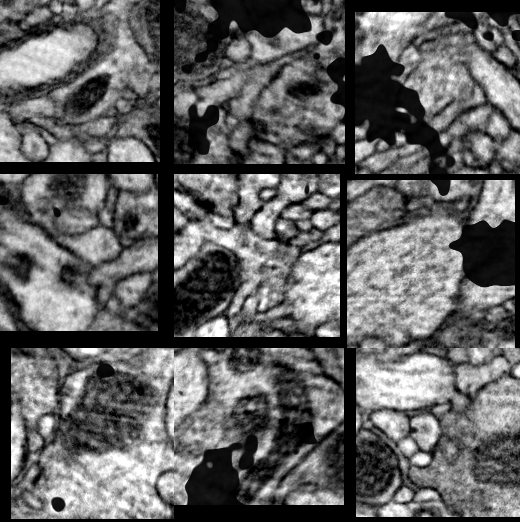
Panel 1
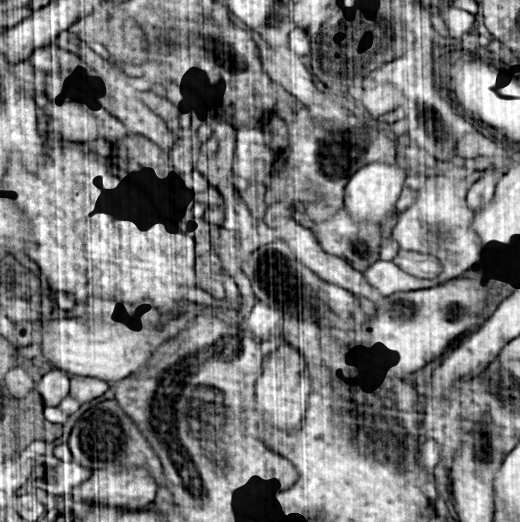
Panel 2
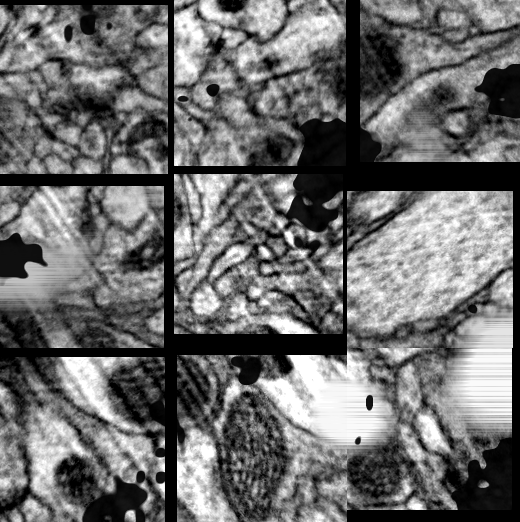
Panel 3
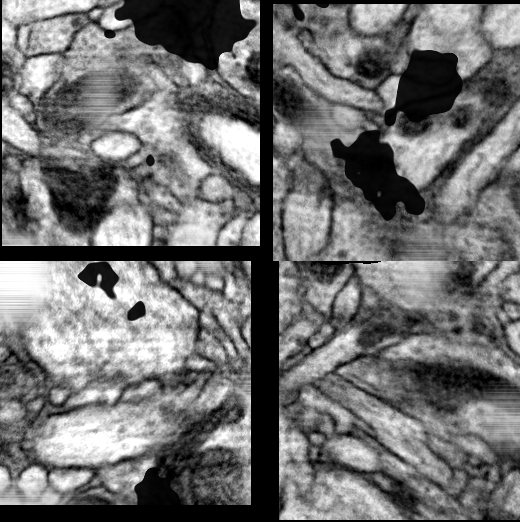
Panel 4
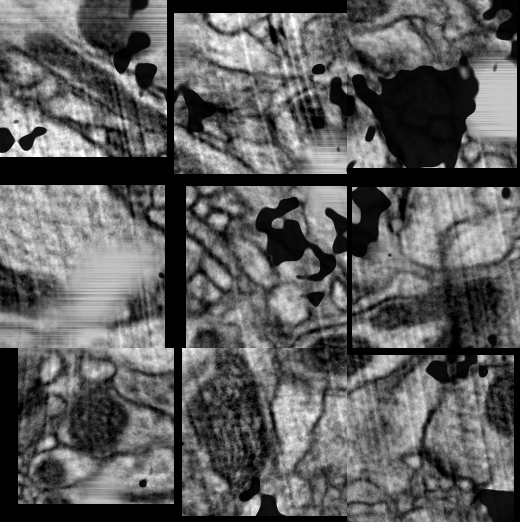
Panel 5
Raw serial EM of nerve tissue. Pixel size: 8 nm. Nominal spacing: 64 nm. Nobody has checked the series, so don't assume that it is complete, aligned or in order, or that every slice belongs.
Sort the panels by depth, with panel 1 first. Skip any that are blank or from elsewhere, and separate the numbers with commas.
1, 2, 4, 5, 3

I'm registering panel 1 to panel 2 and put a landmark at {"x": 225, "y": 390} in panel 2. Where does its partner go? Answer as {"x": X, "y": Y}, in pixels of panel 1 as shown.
{"x": 234, "y": 400}

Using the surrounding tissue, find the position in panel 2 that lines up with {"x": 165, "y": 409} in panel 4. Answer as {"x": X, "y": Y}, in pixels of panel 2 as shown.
{"x": 161, "y": 331}

